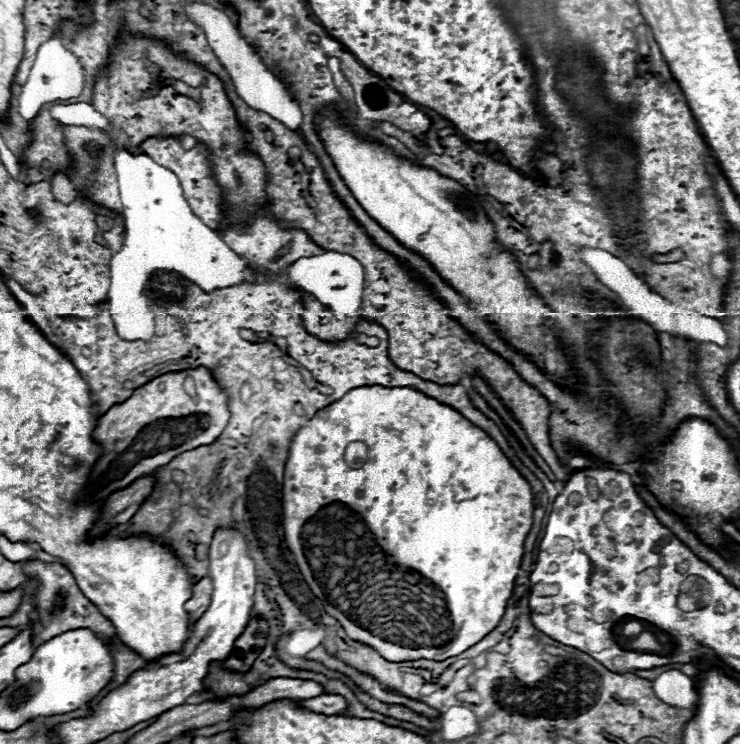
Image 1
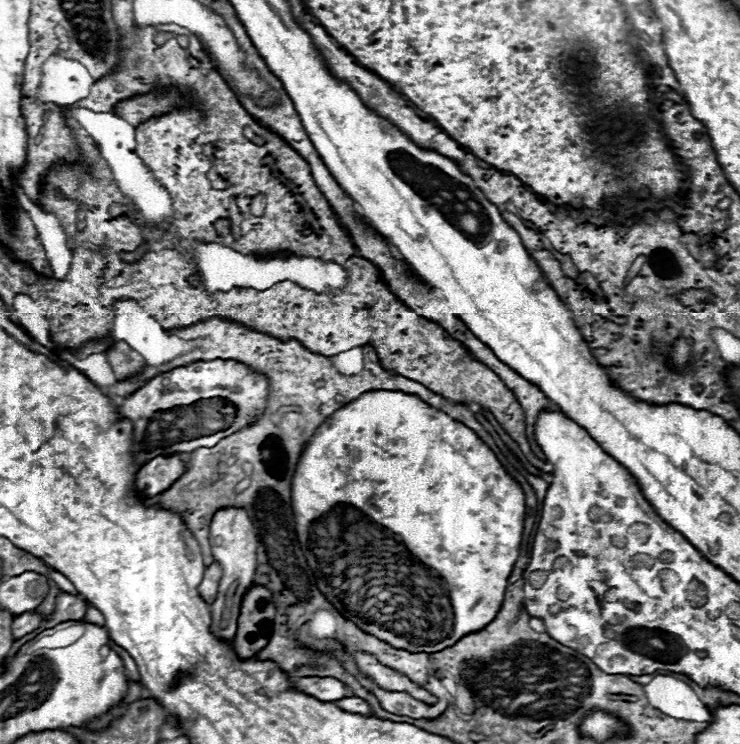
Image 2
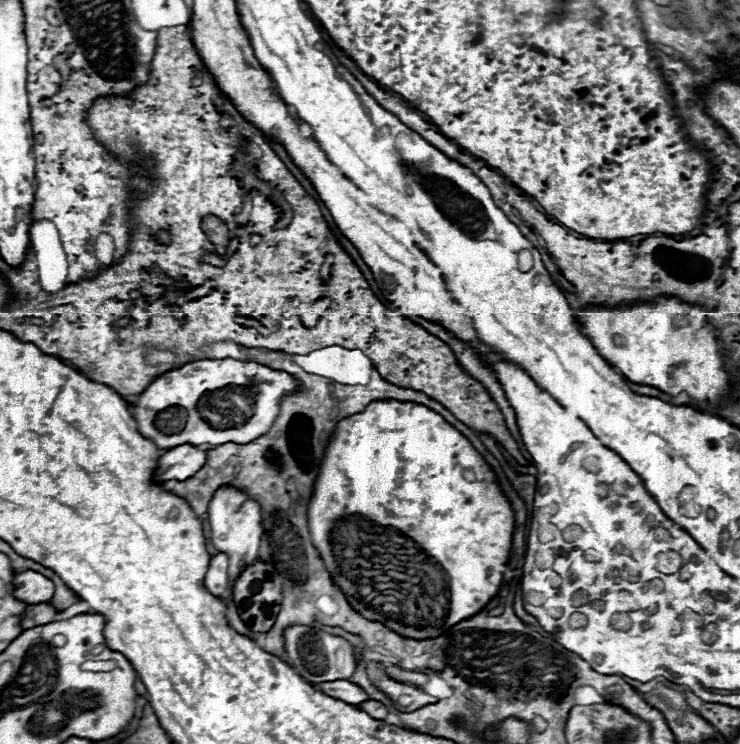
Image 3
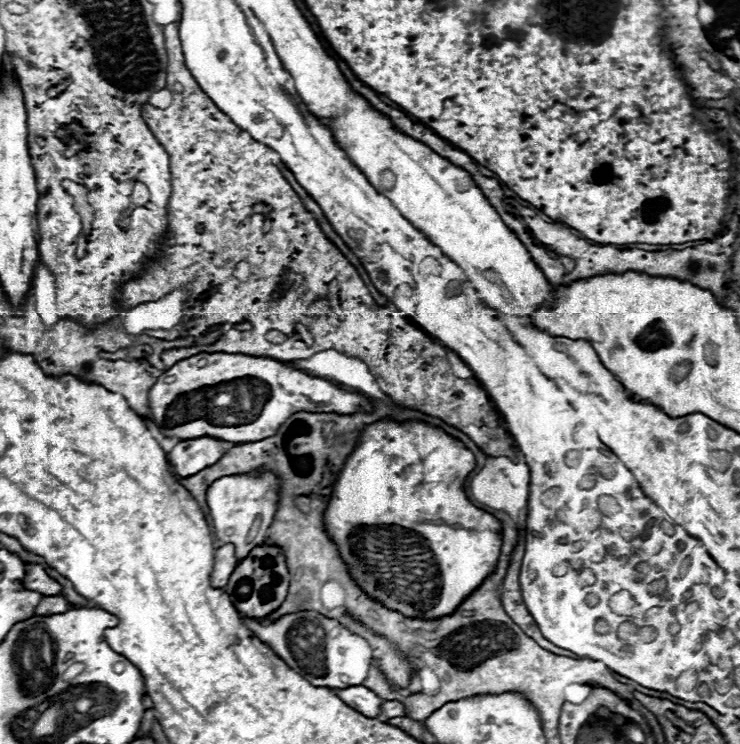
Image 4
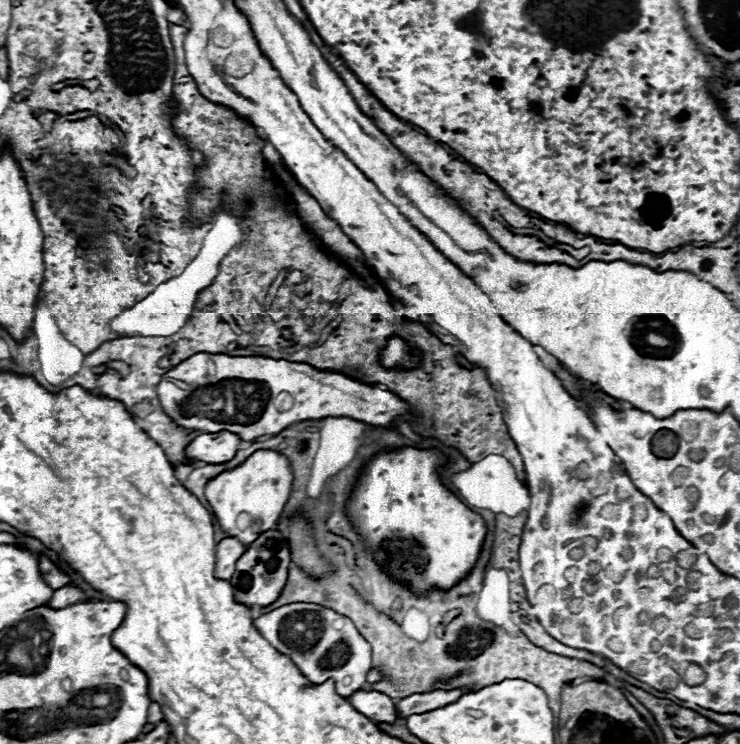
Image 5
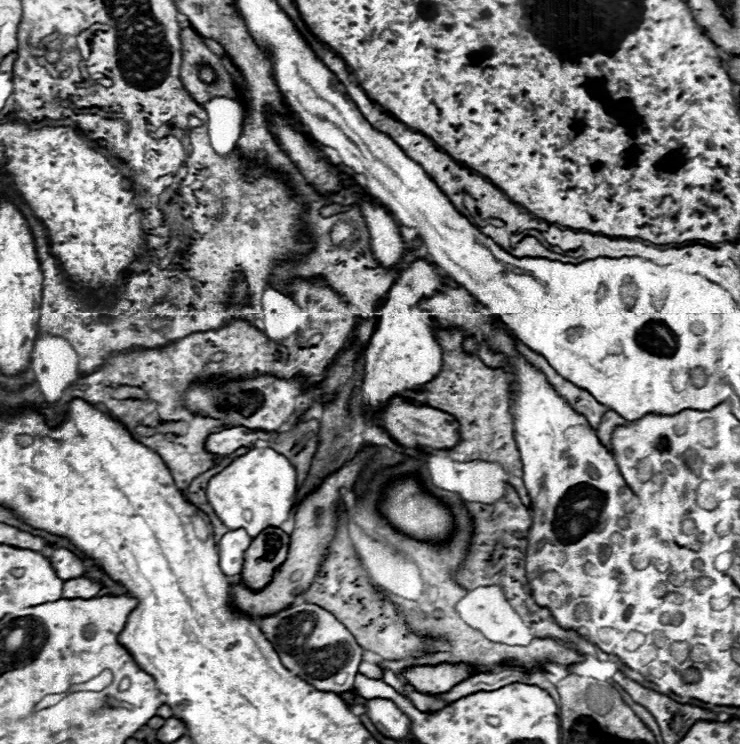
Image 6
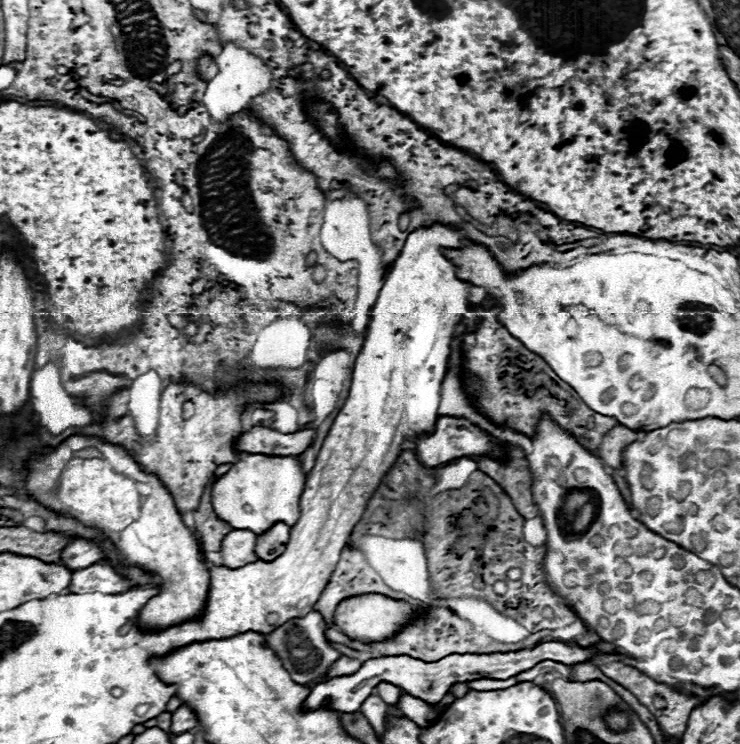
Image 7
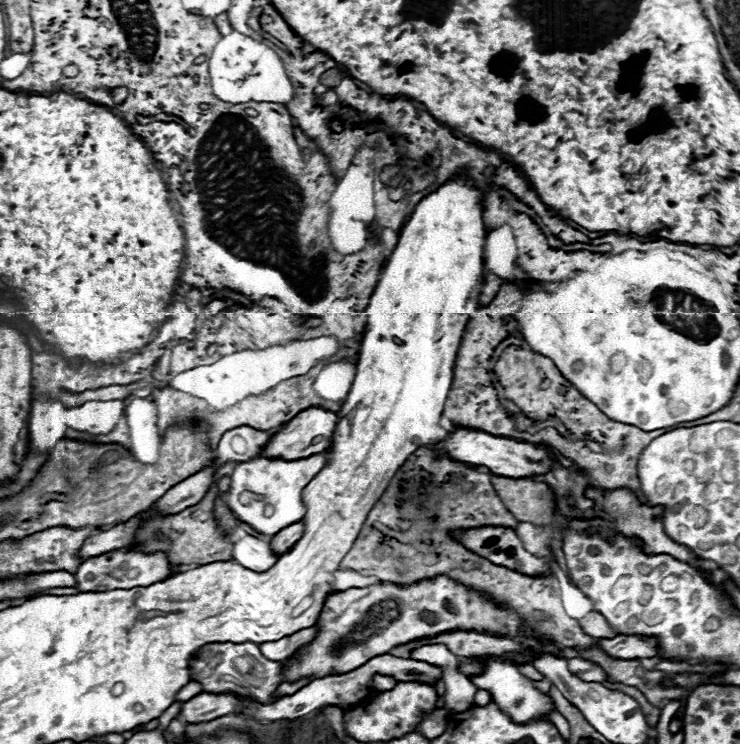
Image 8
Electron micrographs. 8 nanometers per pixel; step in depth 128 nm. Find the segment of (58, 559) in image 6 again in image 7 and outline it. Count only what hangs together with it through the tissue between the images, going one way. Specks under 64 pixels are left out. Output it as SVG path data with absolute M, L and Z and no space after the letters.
M74 540L72 544L68 544L68 548L64 548L62 564L68 570L74 572L74 570L92 566L100 558L102 558L102 548L100 548L98 542L92 542L92 540Z

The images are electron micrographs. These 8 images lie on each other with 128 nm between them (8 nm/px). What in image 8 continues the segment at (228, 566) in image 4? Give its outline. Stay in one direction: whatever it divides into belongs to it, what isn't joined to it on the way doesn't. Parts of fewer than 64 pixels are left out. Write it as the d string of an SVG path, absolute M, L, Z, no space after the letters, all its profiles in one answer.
M240 534L232 544L232 560L248 570L264 572L278 560L278 556L272 554L268 542L250 534Z

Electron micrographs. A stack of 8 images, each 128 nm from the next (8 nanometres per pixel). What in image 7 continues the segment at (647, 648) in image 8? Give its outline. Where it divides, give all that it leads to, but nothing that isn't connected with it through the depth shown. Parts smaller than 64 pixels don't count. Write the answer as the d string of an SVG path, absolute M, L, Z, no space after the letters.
M542 642L530 650L516 650L516 652L498 652L498 654L452 654L446 656L438 662L422 662L412 656L380 656L374 660L366 660L360 670L352 676L340 676L332 678L328 682L322 682L312 688L306 708L314 710L320 708L324 698L330 698L330 706L338 712L356 712L362 702L372 694L372 690L380 682L390 682L394 686L400 686L408 694L428 702L436 704L442 700L442 696L452 688L456 682L470 682L470 680L480 680L480 678L494 678L494 680L506 680L510 676L516 676L524 670L534 668L542 660L554 660L562 664L576 664L584 662L590 658L590 650L578 648L578 646L566 646L560 642Z

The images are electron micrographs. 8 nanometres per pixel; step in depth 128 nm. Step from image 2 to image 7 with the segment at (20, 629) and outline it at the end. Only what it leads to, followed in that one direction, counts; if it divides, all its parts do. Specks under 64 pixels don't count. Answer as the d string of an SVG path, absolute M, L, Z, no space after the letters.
M92 564L84 570L72 572L70 592L108 592L118 594L130 588L130 582L120 578L120 574L108 564Z

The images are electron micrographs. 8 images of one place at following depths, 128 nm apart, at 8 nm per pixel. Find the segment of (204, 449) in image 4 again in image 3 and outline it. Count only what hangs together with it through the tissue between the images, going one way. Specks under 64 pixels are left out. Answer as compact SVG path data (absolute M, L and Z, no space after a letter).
M182 444L180 448L170 448L160 460L154 470L154 480L156 482L168 482L168 480L186 480L194 476L206 462L206 452Z

